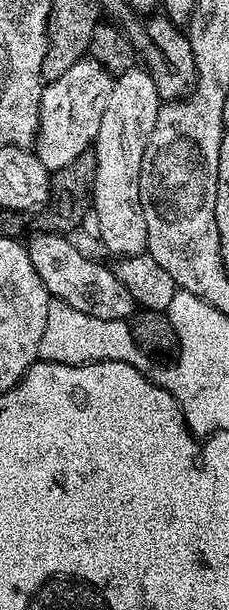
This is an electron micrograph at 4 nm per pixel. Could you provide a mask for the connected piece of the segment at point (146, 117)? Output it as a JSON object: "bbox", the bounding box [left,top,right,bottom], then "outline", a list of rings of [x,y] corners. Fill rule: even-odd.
{"bbox":[92,64,160,259],"outline":[[[135,64],[130,70],[114,78],[114,87],[108,96],[108,105],[104,107],[104,117],[100,119],[100,132],[94,137],[93,152],[96,156],[96,184],[94,185],[94,200],[92,203],[92,213],[100,224],[100,232],[96,235],[97,241],[102,241],[102,246],[108,253],[114,254],[115,259],[131,258],[146,250],[146,241],[148,240],[148,224],[144,224],[144,208],[140,204],[140,164],[144,160],[144,148],[148,148],[148,136],[152,136],[152,128],[156,128],[156,116],[160,99],[156,92],[156,84],[150,71],[141,65]]]}

